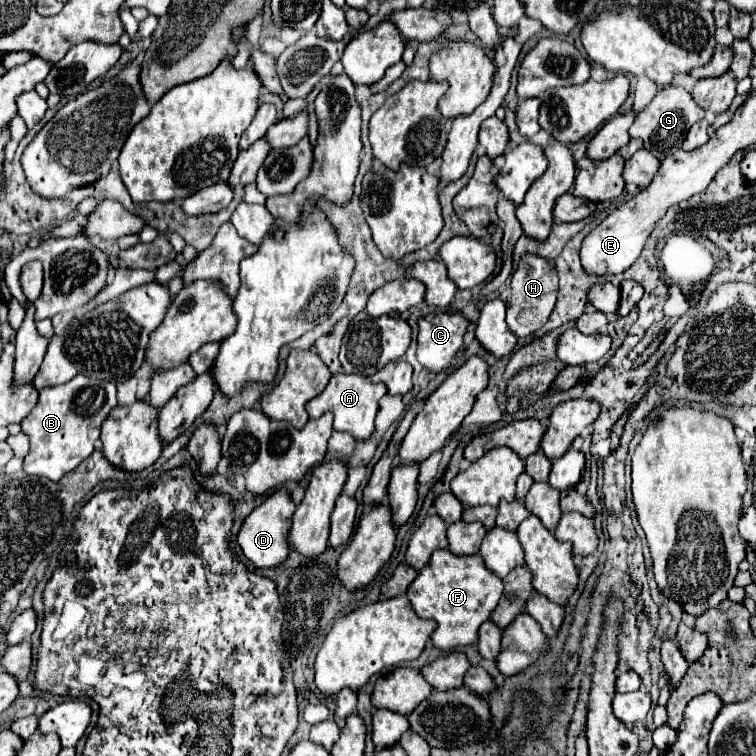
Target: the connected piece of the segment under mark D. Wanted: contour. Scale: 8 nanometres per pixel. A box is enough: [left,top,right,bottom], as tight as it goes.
[239,488,295,568]

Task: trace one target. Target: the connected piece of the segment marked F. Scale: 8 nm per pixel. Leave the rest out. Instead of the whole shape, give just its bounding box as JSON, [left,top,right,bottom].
[407,550,503,650]

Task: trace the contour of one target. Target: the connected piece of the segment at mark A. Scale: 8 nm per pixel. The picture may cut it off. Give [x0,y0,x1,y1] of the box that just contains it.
[307,372,385,440]

